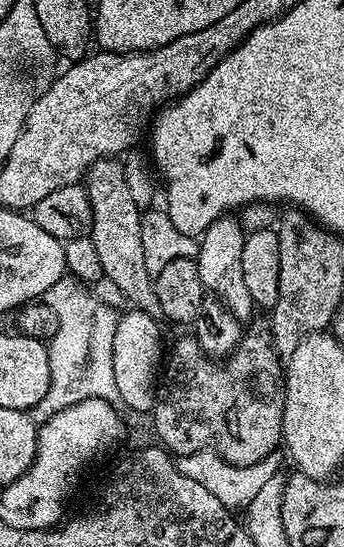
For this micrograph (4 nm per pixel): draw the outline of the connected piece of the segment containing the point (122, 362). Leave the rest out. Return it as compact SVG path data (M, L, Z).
M131 307L118 317L116 338L112 338L112 370L116 373L118 400L126 403L134 412L149 413L154 406L156 381L160 376L160 365L164 360L162 332L155 317Z

